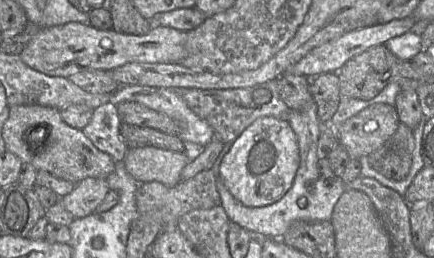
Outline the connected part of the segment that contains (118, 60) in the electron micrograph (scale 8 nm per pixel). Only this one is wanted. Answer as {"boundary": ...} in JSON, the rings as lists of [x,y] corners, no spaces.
{"boundary":[[[80,22],[40,28],[20,53],[32,69],[49,76],[68,78],[85,70],[113,70],[127,63],[180,63],[188,56],[187,31],[166,26],[150,29],[145,35],[131,35],[113,29],[101,30]]]}

